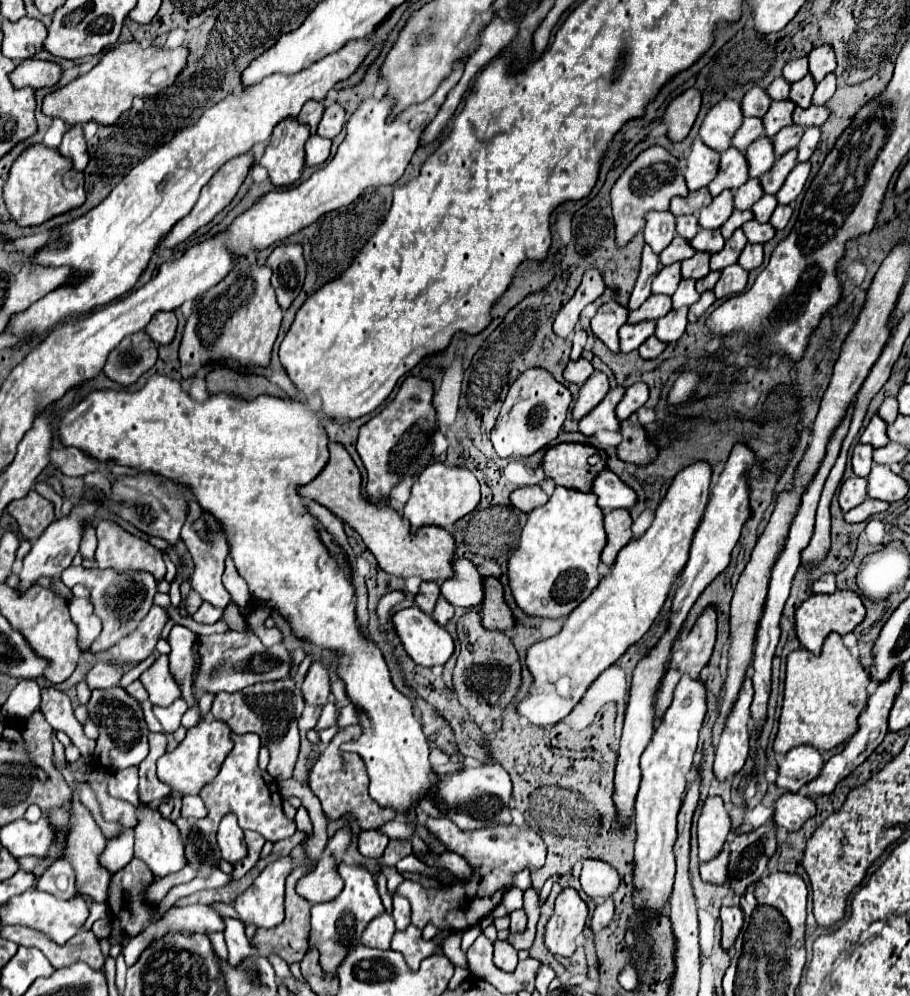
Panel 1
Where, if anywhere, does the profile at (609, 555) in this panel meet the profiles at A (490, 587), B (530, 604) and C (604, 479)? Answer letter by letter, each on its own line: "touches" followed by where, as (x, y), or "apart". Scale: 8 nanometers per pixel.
A: apart
B: touches (605, 538)
C: touches (616, 509)

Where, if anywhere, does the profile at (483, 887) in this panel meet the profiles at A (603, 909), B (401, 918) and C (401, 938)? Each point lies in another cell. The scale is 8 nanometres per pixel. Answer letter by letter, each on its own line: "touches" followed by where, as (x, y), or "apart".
A: apart
B: touches (408, 902)
C: touches (416, 926)

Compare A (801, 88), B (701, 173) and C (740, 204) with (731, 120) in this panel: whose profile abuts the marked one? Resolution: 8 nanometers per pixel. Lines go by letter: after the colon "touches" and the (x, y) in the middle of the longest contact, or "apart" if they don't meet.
A: apart
B: touches (708, 146)
C: apart

